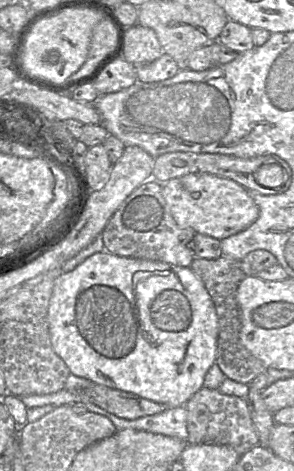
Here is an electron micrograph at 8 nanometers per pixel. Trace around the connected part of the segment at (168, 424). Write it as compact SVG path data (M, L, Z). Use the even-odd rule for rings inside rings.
M82 400L80 402L85 404L89 412L107 417L117 431L133 429L187 441L187 410L185 406L167 408L156 415L145 416L135 420L126 420L105 411L93 403L82 402Z

